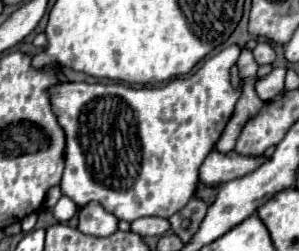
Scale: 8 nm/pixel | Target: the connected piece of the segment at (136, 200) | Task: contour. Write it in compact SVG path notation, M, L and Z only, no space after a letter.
M230 45L210 57L196 73L184 79L174 79L164 87L130 87L122 83L90 85L74 81L58 81L48 87L54 115L66 133L66 167L60 181L62 193L78 207L98 201L106 211L114 213L118 219L126 219L128 223L146 215L168 219L180 211L188 199L192 199L198 183L198 169L212 151L234 111L236 101L240 99L242 91L236 91L228 77L238 55L240 47Z

